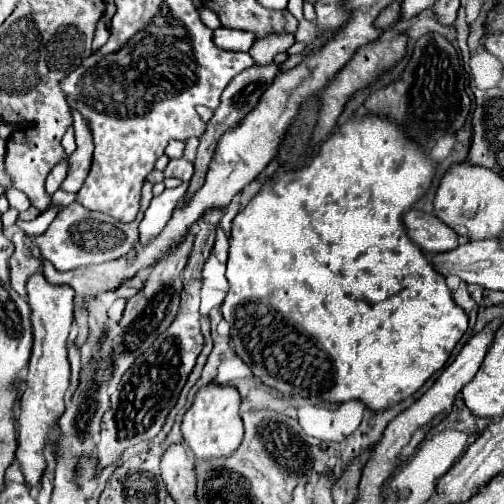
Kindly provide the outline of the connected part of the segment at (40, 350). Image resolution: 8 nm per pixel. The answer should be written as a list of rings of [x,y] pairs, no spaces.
[[[36,271],[34,275],[30,275],[26,283],[26,301],[32,309],[30,321],[34,331],[32,333],[34,345],[28,363],[28,373],[26,373],[26,389],[20,401],[22,413],[18,417],[20,437],[18,437],[16,457],[20,459],[20,467],[26,477],[26,483],[38,487],[40,477],[46,471],[48,463],[54,463],[54,453],[50,453],[48,449],[52,449],[56,439],[50,439],[48,431],[64,409],[64,393],[68,389],[68,379],[70,379],[66,341],[68,341],[70,323],[74,319],[74,289],[70,285],[54,285],[46,281],[42,271]]]

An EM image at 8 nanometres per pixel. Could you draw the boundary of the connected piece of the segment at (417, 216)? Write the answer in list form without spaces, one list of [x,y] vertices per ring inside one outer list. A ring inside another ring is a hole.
[[[410,209],[404,215],[404,225],[408,235],[424,253],[444,253],[458,247],[458,235],[446,227],[436,215],[428,215],[416,209]]]

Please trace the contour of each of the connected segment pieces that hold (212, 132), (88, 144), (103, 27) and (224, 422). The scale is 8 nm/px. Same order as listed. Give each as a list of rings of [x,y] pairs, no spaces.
[[[274,63],[264,65],[264,67],[250,67],[250,69],[242,71],[242,73],[238,73],[238,75],[226,85],[226,89],[224,89],[224,93],[222,93],[222,97],[220,97],[220,105],[218,105],[218,109],[214,111],[212,119],[208,121],[206,133],[200,137],[200,145],[198,145],[198,153],[196,153],[196,161],[194,161],[194,169],[196,169],[196,171],[194,171],[194,177],[190,179],[188,191],[186,191],[186,195],[184,195],[186,199],[188,199],[190,195],[194,195],[194,193],[204,185],[206,171],[208,171],[208,163],[210,163],[210,159],[212,159],[212,155],[214,155],[214,149],[216,149],[220,137],[222,137],[226,131],[234,129],[234,127],[256,107],[256,103],[260,101],[260,95],[272,85],[272,81],[274,81],[276,75],[278,75],[278,67],[276,67]]]
[[[72,113],[72,117],[76,129],[76,151],[68,157],[68,175],[60,185],[60,189],[68,193],[76,193],[82,187],[92,165],[92,137],[86,119],[80,113]]]
[[[100,19],[98,25],[96,25],[96,35],[94,35],[92,51],[98,51],[106,41],[108,41],[108,25],[106,25],[106,19]]]
[[[210,383],[196,393],[192,407],[184,413],[182,419],[182,437],[198,461],[230,457],[240,447],[244,427],[238,415],[238,407],[240,407],[240,393],[234,387]]]

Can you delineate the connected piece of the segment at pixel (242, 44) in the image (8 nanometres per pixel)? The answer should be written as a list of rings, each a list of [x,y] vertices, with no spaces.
[[[218,27],[214,29],[214,43],[226,51],[250,51],[254,43],[254,35],[238,29]]]

